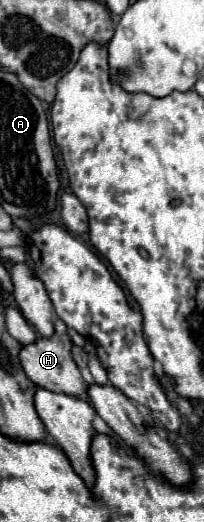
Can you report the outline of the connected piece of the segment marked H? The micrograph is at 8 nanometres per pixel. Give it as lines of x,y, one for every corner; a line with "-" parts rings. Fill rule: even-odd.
58,319
54,323
55,333
52,337
36,337
34,343
22,345
20,349
20,365
24,369
24,373
28,375
30,381
34,381
36,385
50,389
50,391
58,391
58,393
68,393
68,395
82,395
88,387
88,383
82,379
76,363
70,357
70,337
68,337
68,327
65,323

